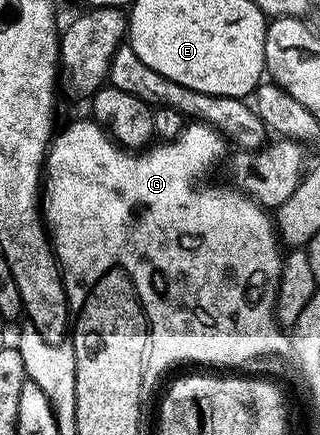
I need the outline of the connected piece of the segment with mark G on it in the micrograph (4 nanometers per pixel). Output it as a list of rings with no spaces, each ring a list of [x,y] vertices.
[[[94,119],[75,120],[68,128],[60,127],[54,133],[51,146],[47,150],[47,159],[43,165],[41,177],[41,219],[49,233],[49,239],[55,249],[55,258],[59,262],[59,271],[63,278],[65,294],[79,292],[83,296],[84,290],[92,288],[97,278],[105,275],[103,264],[112,268],[121,268],[131,274],[131,281],[137,292],[143,292],[143,299],[147,300],[145,308],[151,308],[149,320],[155,316],[155,325],[159,332],[170,328],[199,328],[199,336],[187,336],[187,332],[175,332],[175,340],[167,340],[167,344],[179,344],[179,352],[167,352],[171,360],[177,360],[181,365],[188,364],[220,364],[223,370],[235,370],[238,364],[247,364],[250,360],[259,360],[262,356],[279,356],[291,352],[290,335],[281,327],[275,318],[275,299],[279,289],[279,275],[283,273],[284,253],[279,252],[281,241],[275,227],[272,213],[262,208],[255,200],[250,200],[243,191],[234,187],[203,188],[203,179],[207,172],[211,172],[219,164],[223,155],[228,155],[228,141],[216,128],[202,122],[184,123],[183,129],[166,142],[155,142],[150,146],[135,151],[124,148],[122,144],[115,143],[107,134],[107,130]]]

